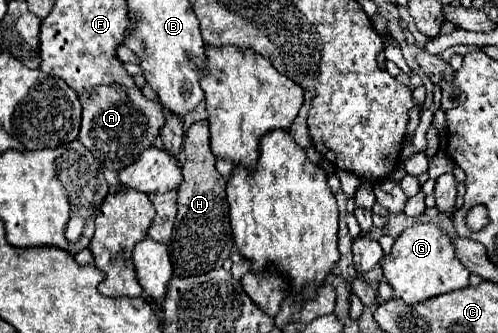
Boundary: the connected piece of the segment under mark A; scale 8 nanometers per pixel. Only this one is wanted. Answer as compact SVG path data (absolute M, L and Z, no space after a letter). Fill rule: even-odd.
M97 87L95 91L81 95L81 105L83 121L79 141L95 155L95 159L99 159L105 169L113 171L121 171L123 167L135 163L135 159L139 159L139 155L153 145L165 123L163 107L157 101L145 99L139 87Z

